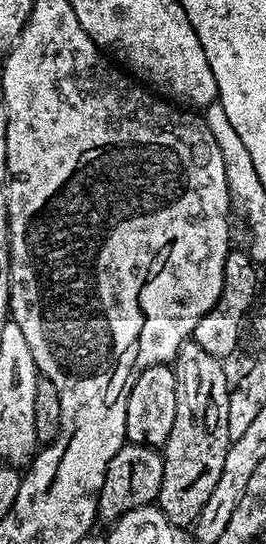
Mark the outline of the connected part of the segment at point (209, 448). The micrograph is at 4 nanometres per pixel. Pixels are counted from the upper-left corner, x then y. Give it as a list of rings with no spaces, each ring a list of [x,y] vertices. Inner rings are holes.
[[[193,340],[185,342],[178,350],[178,355],[175,356],[172,369],[176,376],[176,420],[172,423],[172,432],[168,432],[168,440],[165,446],[161,447],[162,459],[164,460],[164,476],[160,480],[160,492],[156,499],[158,509],[164,512],[164,516],[170,522],[170,525],[175,528],[193,527],[195,520],[200,516],[200,512],[204,508],[204,504],[208,504],[208,496],[212,496],[212,492],[216,489],[216,483],[220,480],[220,472],[224,472],[224,456],[228,456],[228,448],[231,440],[228,434],[228,402],[231,392],[231,379],[226,379],[226,370],[223,359],[216,356],[208,356],[208,352],[204,352],[204,348],[200,348],[200,344],[196,344]]]

